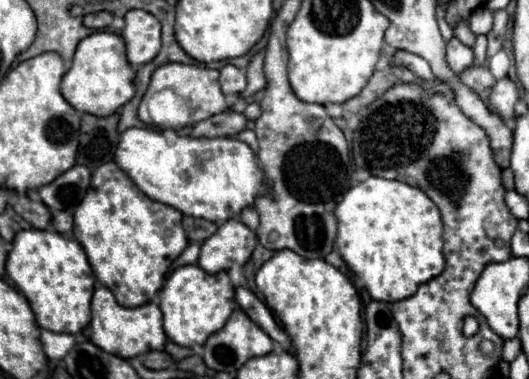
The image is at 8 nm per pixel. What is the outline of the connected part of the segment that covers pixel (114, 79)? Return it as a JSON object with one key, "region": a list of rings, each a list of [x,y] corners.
{"region":[[[114,32],[86,36],[74,54],[72,68],[62,78],[62,96],[78,110],[94,116],[110,116],[134,96],[134,68],[126,60],[124,40]]]}

